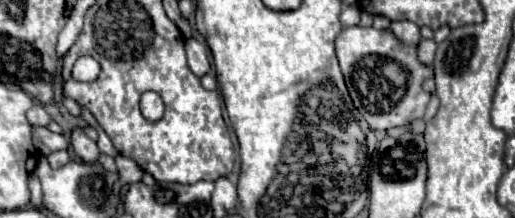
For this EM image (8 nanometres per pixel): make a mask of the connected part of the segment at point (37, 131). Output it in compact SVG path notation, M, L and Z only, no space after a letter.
M34 126L32 128L32 140L34 140L34 146L40 150L42 156L48 156L50 152L68 148L68 142L62 134L54 134L44 126Z

